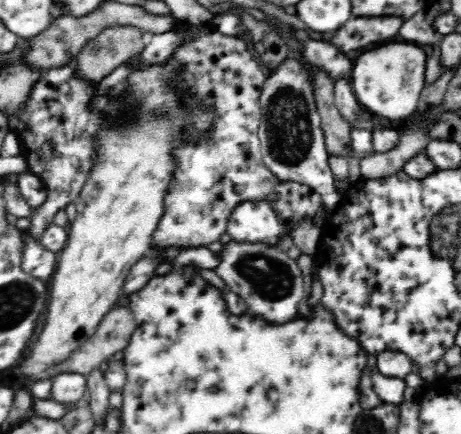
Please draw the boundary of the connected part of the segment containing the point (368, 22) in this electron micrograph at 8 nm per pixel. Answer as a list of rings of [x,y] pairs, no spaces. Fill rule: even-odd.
[[[401,16],[350,18],[332,36],[332,45],[340,52],[363,50],[371,44],[399,38],[399,30],[406,22]]]

